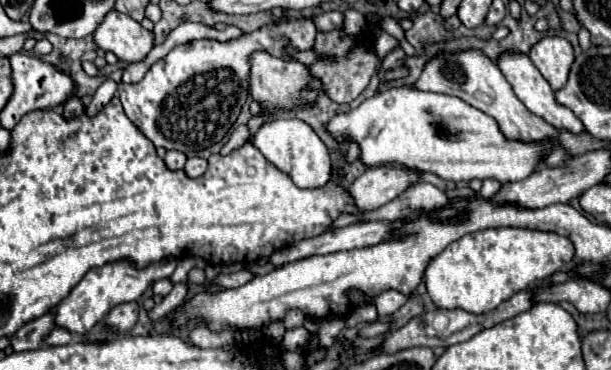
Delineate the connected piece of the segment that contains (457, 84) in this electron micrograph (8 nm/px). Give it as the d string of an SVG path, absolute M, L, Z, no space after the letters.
M471 48L471 50L457 52L457 54L451 54L451 52L437 54L435 58L431 58L425 64L419 80L415 82L415 88L439 92L439 94L449 94L449 96L457 96L457 98L465 100L473 108L479 108L481 112L493 116L499 122L501 132L509 140L537 142L537 140L557 136L557 130L551 124L547 124L545 120L541 120L539 116L535 116L533 112L529 112L525 108L525 104L515 96L511 84L501 74L497 64L493 64L493 60L489 56L485 56L481 50Z

